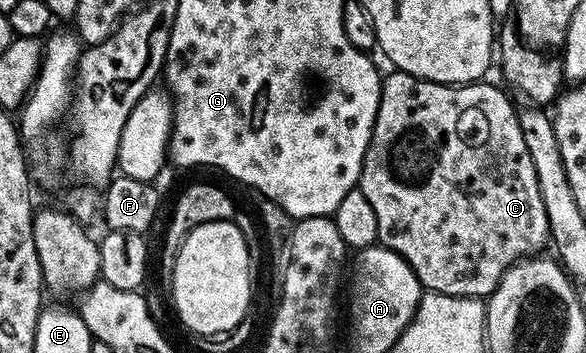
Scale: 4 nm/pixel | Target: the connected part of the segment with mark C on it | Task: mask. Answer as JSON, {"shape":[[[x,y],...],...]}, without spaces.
{"shape":[[[391,71],[388,77],[386,74],[382,82],[383,90],[377,107],[377,119],[373,123],[373,135],[365,151],[357,186],[365,195],[365,199],[369,199],[369,204],[377,214],[378,244],[384,249],[392,249],[393,252],[401,254],[417,275],[419,284],[424,290],[454,297],[486,299],[491,296],[497,283],[501,283],[510,265],[542,254],[546,250],[543,248],[548,248],[551,235],[549,219],[545,215],[545,203],[541,203],[541,187],[537,187],[537,171],[533,168],[533,155],[529,155],[529,147],[525,147],[516,106],[511,106],[510,99],[497,86],[487,85],[488,83],[442,85],[436,81],[426,81],[398,71]]]}

